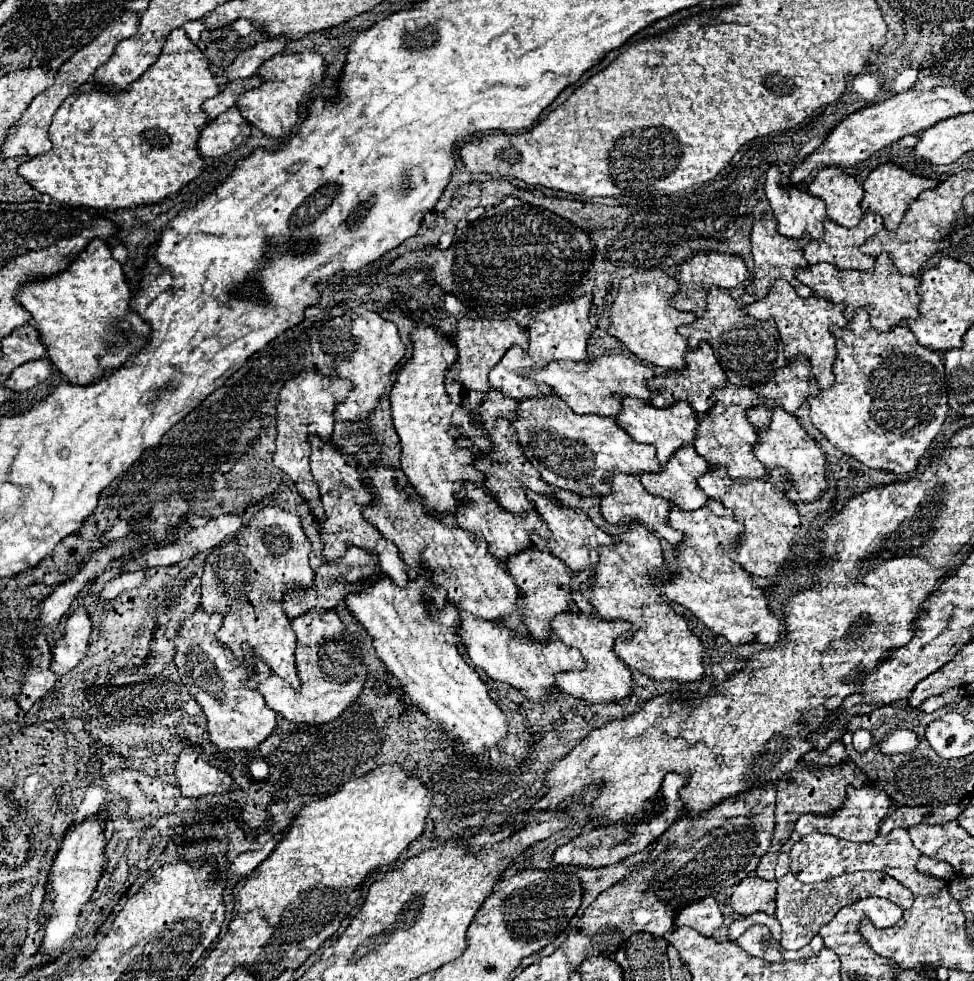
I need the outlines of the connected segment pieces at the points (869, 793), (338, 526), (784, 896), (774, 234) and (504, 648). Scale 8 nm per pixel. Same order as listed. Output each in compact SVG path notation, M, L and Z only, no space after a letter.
M864 786L860 790L856 788L848 788L848 800L842 806L842 810L834 812L832 816L814 816L814 814L804 814L800 816L800 820L796 822L796 828L792 832L790 838L802 838L804 834L819 832L822 834L830 834L838 836L843 840L851 842L866 843L874 840L880 832L880 822L888 816L890 812L890 798L886 792L874 788L872 786Z
M310 434L308 440L310 440L310 446L312 446L312 456L310 456L312 476L314 476L316 484L320 486L320 500L322 500L322 508L324 508L324 520L318 524L320 538L322 538L322 544L324 544L324 548L322 548L324 558L326 560L336 560L338 556L342 556L342 552L346 552L348 544L360 546L364 550L376 550L378 556L380 556L382 570L394 580L394 584L408 584L408 574L406 574L408 568L400 558L398 548L390 540L386 540L360 514L360 508L364 504L368 504L372 500L372 496L360 480L356 460L350 454L338 450L332 442L326 442L326 440L318 438L318 434Z
M786 844L780 854L778 854L778 864L776 864L776 882L778 882L778 894L776 894L776 918L782 924L782 946L786 950L800 950L806 946L818 930L828 924L834 914L844 908L846 904L854 904L856 900L878 896L894 902L902 910L912 906L912 892L904 888L898 880L890 878L888 874L882 872L856 872L856 874L844 874L830 878L826 882L816 882L816 884L802 884L794 878L790 872L790 862L788 862L790 846Z
M760 218L752 224L750 228L750 244L752 244L752 258L754 258L754 274L752 274L752 280L750 284L746 286L748 294L760 298L760 296L766 296L766 292L772 288L774 280L778 278L784 278L788 284L794 286L796 294L806 298L808 294L812 294L812 290L808 286L804 286L796 276L796 268L804 268L808 262L804 260L804 246L808 242L808 236L804 238L786 238L786 236L780 236L776 228L768 228L768 226L776 226L774 218Z
M460 610L460 624L458 628L454 628L454 632L458 634L474 666L480 666L496 682L512 684L522 694L526 694L526 698L536 702L542 702L542 694L556 686L554 684L556 672L582 668L582 656L578 656L574 648L570 648L558 638L548 638L540 642L540 640L534 640L532 636L518 636L502 622L480 620L464 610Z

